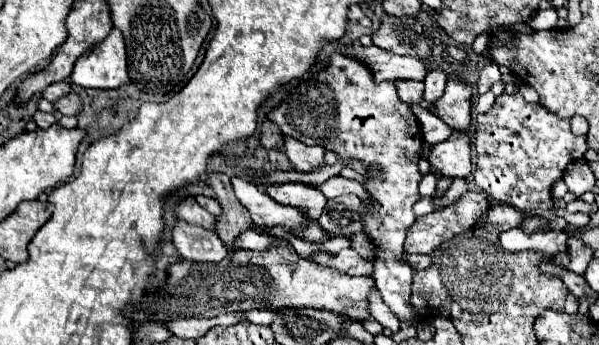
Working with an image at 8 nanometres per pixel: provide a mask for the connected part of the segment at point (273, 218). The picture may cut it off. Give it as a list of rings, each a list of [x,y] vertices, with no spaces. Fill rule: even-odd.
[[[232,177],[232,185],[238,201],[250,211],[258,229],[282,227],[286,233],[292,233],[294,237],[310,243],[326,243],[332,239],[332,235],[326,233],[316,219],[306,217],[298,207],[276,203],[264,189],[258,189],[254,183]]]

